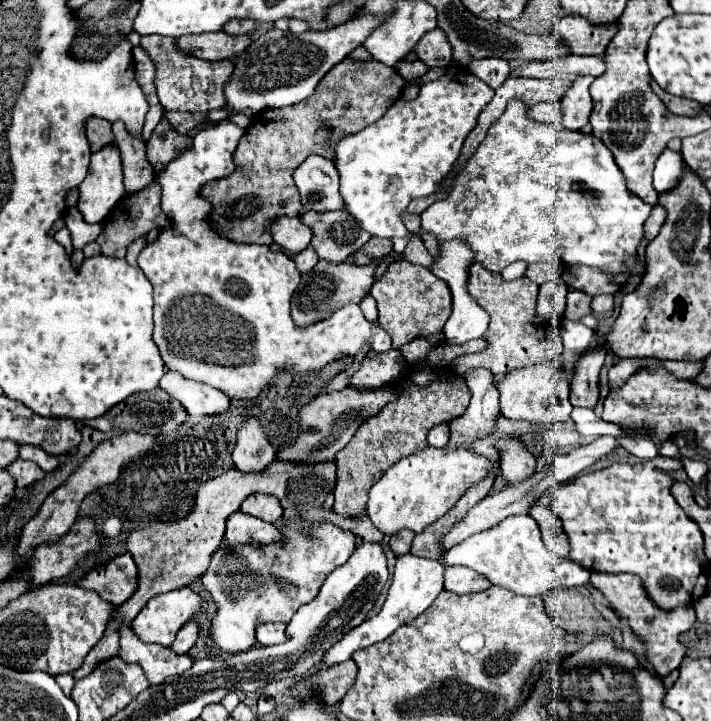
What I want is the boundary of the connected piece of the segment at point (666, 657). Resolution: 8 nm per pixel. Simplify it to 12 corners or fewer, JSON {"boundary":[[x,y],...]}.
{"boundary":[[591,573],[659,677],[679,667],[691,605],[657,609],[631,573]]}

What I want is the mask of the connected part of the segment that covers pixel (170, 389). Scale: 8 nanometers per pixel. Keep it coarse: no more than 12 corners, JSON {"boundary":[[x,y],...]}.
{"boundary":[[165,371],[159,387],[187,415],[215,415],[229,399],[207,383]]}

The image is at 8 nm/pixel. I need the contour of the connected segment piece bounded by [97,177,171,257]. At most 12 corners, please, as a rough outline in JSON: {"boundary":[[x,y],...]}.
{"boundary":[[159,181],[127,195],[101,223],[101,253],[127,247],[171,219],[161,209]]}

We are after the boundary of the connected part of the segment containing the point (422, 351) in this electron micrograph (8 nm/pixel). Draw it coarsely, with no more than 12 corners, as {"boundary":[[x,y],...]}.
{"boundary":[[413,339],[399,347],[409,363],[419,363],[431,351],[425,339]]}

